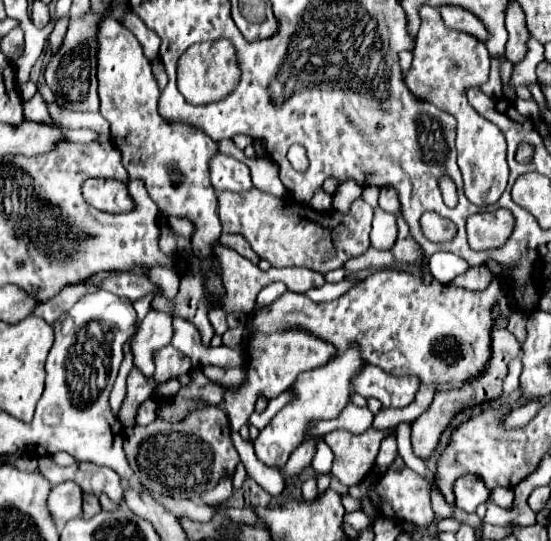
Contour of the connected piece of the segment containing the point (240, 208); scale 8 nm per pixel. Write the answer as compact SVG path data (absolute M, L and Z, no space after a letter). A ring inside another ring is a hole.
M252 187L246 193L232 193L232 191L222 191L218 195L218 215L222 223L222 233L240 233L248 239L250 247L260 255L260 259L266 259L272 267L306 267L312 271L318 271L326 275L332 269L342 267L350 257L362 255L370 247L370 223L372 223L372 207L358 197L350 211L346 215L338 211L330 213L318 213L310 205L302 205L298 201L284 201L282 197L274 197L272 193L260 191ZM282 255L282 263L274 263Z

